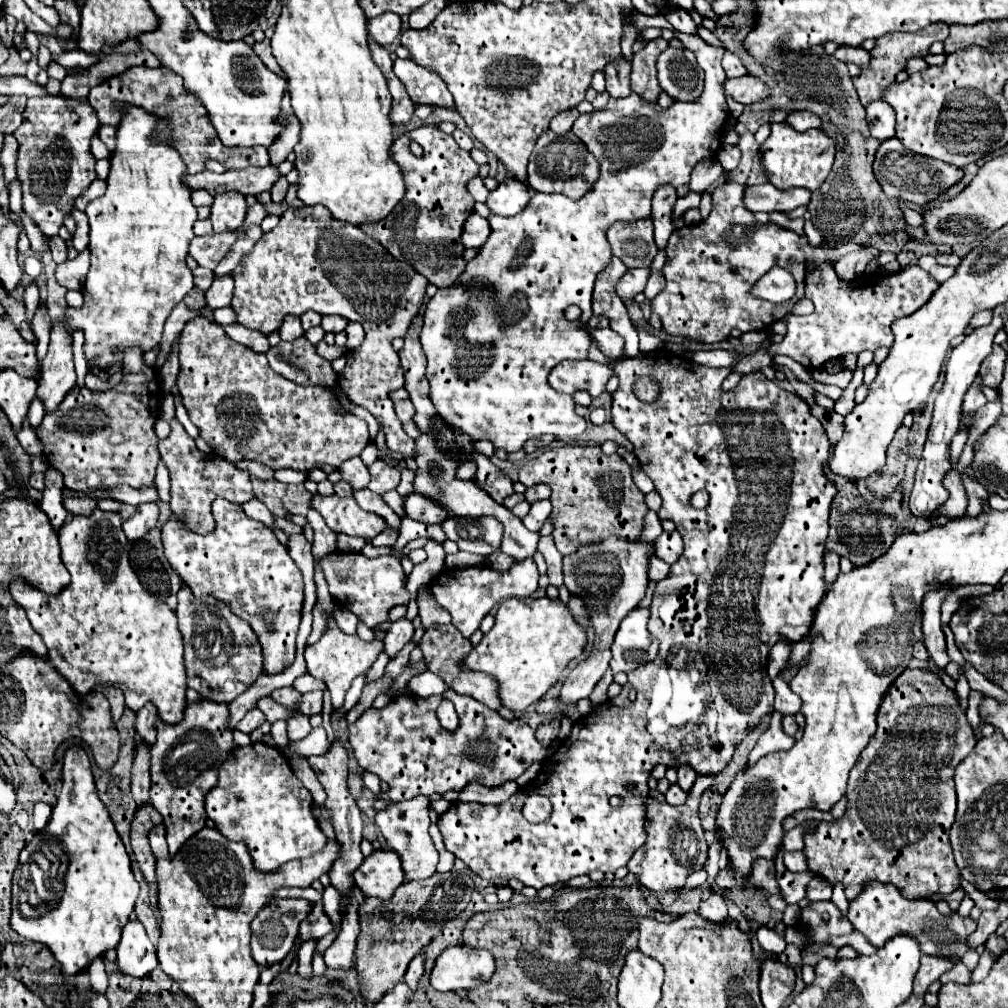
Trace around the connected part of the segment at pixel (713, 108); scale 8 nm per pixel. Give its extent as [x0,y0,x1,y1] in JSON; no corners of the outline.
[427,31,729,453]

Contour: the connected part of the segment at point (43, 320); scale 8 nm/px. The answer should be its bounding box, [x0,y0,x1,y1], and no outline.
[31,307,51,359]

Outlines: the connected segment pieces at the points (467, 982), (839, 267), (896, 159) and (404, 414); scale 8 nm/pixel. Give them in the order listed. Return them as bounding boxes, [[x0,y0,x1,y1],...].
[[431,945,495,991],[835,247,879,279],[873,137,965,205],[389,389,415,423]]

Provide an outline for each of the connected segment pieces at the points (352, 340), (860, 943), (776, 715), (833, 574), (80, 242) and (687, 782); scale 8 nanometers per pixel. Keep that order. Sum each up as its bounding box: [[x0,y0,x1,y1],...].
[[345,323,365,349],[829,931,877,955],[749,711,795,765],[825,551,839,581],[71,211,89,253],[677,767,697,793]]

